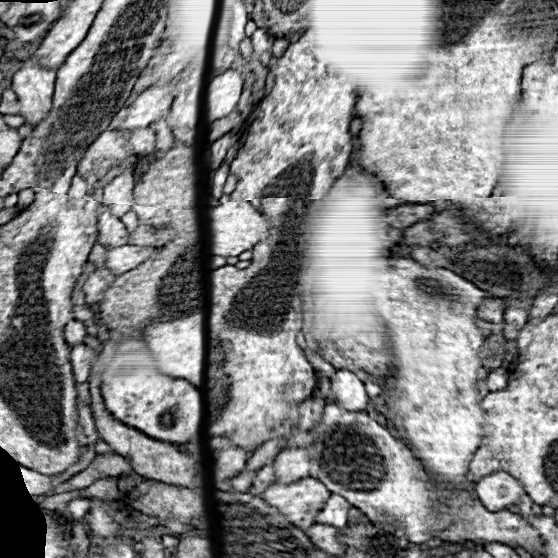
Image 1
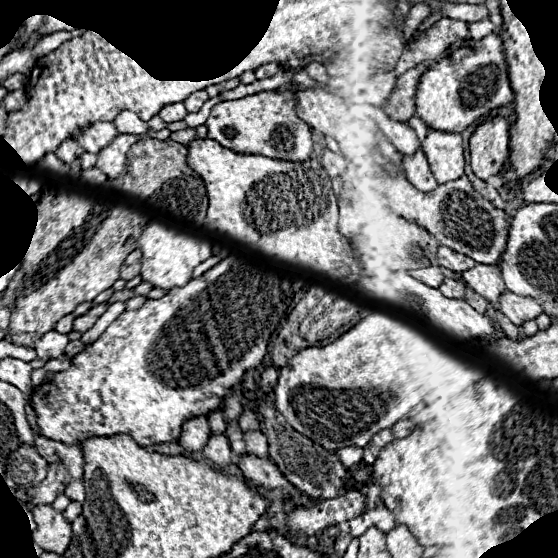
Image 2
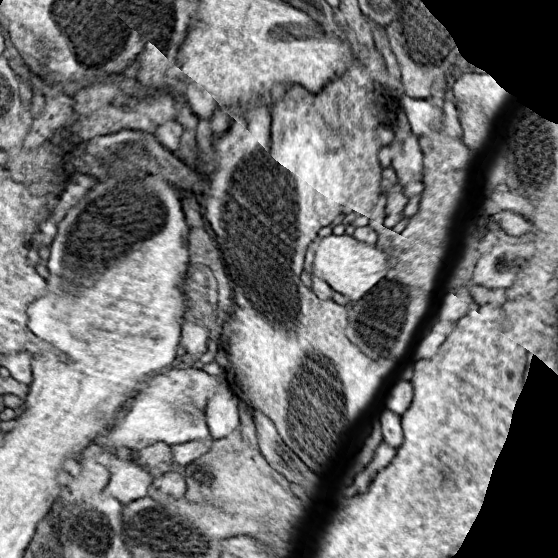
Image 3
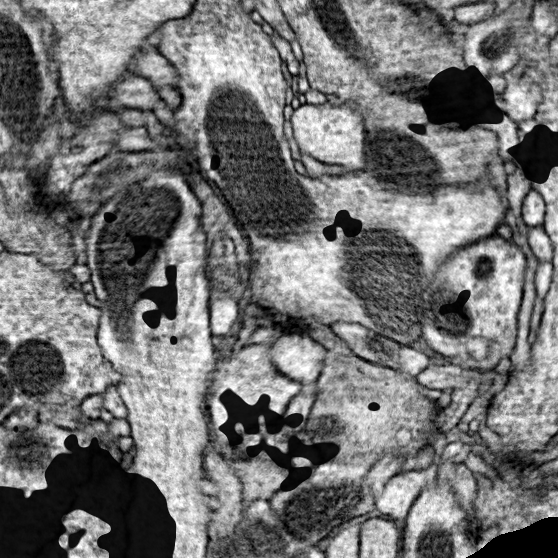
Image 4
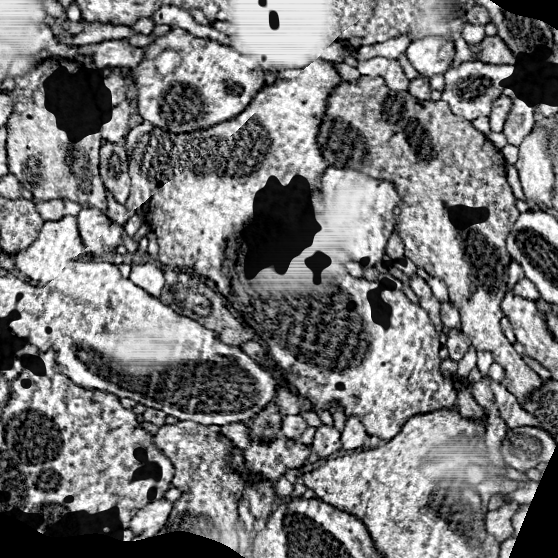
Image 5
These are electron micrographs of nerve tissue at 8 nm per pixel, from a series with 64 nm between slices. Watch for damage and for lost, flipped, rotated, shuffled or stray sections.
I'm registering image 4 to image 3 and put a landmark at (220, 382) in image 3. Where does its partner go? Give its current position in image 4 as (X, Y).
(277, 337)

